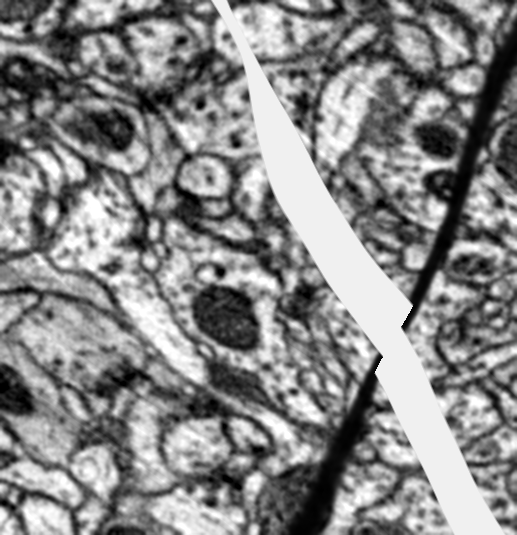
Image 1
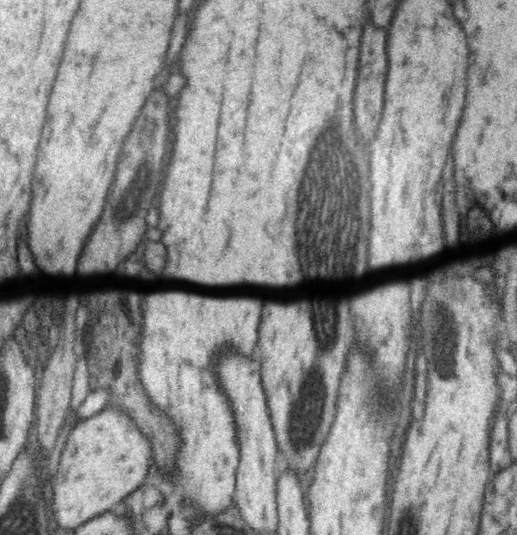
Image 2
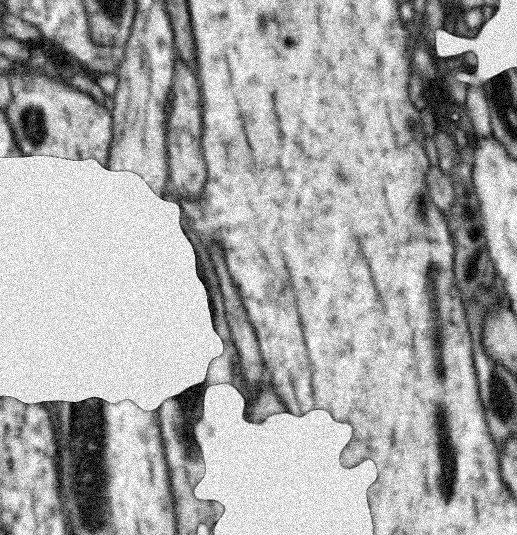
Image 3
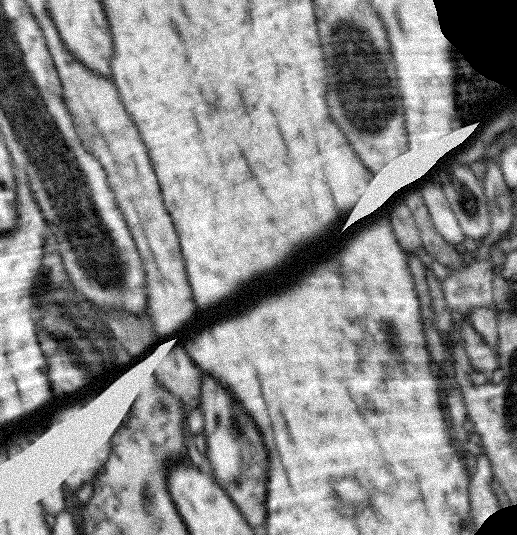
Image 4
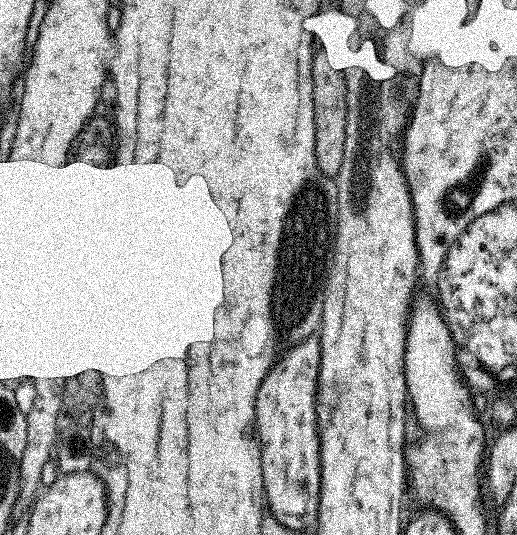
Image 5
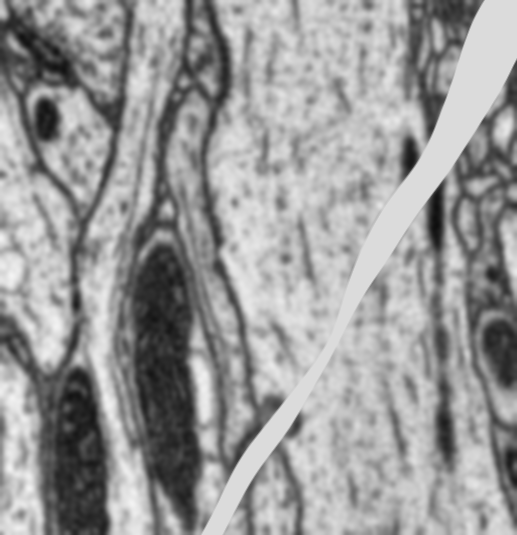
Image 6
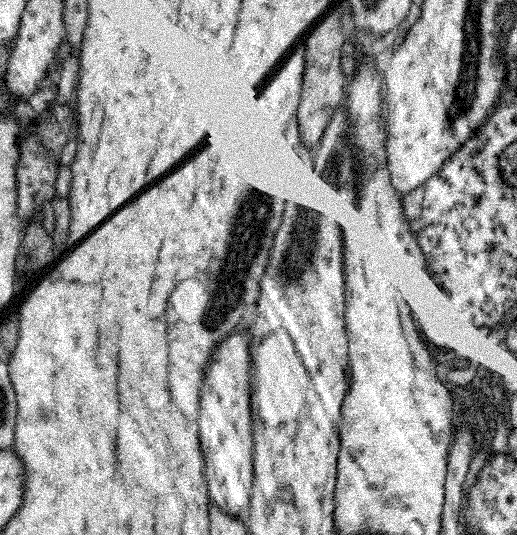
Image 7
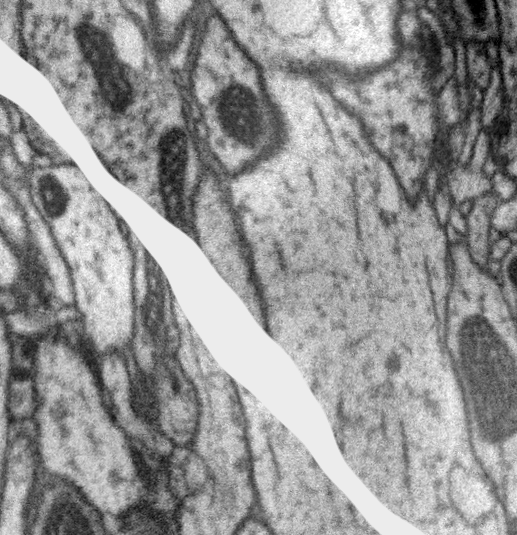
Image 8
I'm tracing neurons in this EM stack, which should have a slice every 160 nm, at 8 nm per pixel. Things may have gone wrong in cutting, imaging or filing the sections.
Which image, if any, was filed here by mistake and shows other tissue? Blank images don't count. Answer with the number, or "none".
1

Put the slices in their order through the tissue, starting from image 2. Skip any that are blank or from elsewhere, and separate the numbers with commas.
2, 5, 7, 3, 6, 4, 8

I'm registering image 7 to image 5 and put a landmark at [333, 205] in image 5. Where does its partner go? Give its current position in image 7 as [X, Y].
[315, 144]

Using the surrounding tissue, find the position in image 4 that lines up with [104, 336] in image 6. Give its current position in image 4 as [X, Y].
[33, 259]

